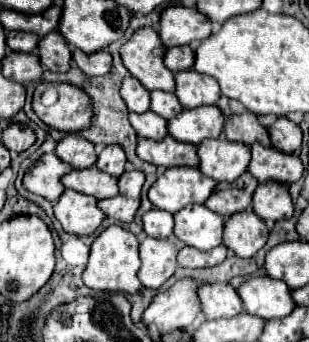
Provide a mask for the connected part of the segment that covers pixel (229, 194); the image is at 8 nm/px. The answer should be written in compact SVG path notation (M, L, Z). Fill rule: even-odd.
M247 171L237 181L229 185L219 185L205 201L205 207L219 213L221 217L229 217L237 211L245 211L251 205L251 197L257 185L259 185L257 179Z

